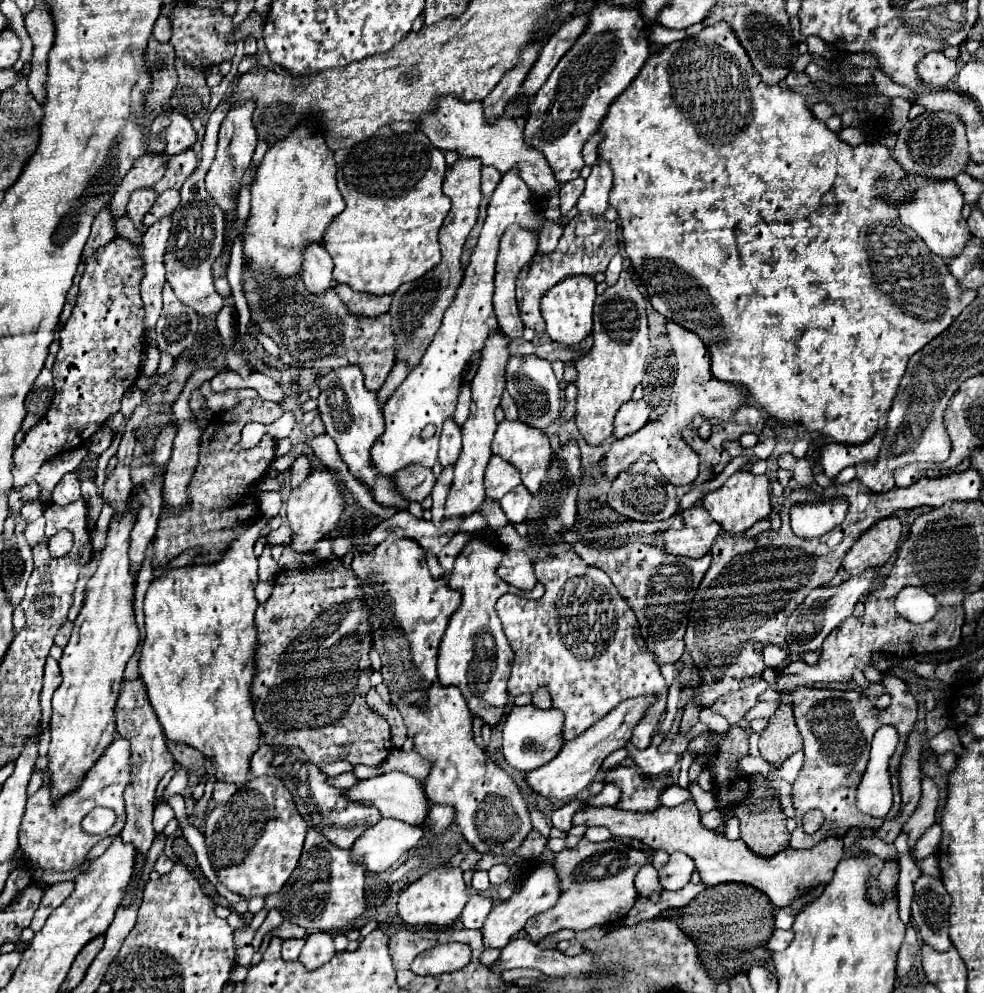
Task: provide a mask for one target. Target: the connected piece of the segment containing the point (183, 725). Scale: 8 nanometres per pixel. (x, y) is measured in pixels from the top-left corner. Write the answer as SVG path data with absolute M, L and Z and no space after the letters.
M263 521L249 526L222 555L222 561L214 565L196 565L170 569L160 579L152 581L144 599L146 615L146 639L140 657L140 675L146 683L150 703L164 727L168 741L184 743L198 749L204 757L212 759L218 781L246 785L250 759L260 747L260 725L254 717L254 701L250 693L252 679L256 675L256 649L258 631L254 625L254 613L258 601L254 587L258 583L258 559L254 555L257 532L265 526Z

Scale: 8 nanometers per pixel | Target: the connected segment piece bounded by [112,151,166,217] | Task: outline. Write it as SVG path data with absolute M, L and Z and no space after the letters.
M146 151L140 159L136 159L132 171L128 171L128 175L122 179L122 183L118 185L112 197L114 217L120 215L120 211L126 211L128 195L132 191L142 189L142 187L154 187L164 177L164 171L166 171L166 161L164 161L164 155L160 153Z

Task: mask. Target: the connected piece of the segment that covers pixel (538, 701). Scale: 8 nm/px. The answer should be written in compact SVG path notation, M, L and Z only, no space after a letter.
M546 687L538 689L538 691L532 695L532 705L540 707L540 709L548 709L548 707L552 707L552 701L550 701L550 693L548 693L548 689L546 689Z

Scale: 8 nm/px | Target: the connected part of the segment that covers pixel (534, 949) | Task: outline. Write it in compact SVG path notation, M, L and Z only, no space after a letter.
M512 939L508 947L502 949L496 965L490 965L490 971L502 973L516 967L532 967L544 975L570 975L570 973L592 973L592 953L582 953L576 957L562 955L558 949L540 949L528 939Z

